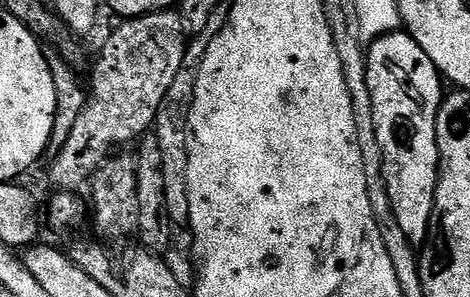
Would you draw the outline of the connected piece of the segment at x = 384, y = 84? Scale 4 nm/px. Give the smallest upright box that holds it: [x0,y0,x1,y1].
[367,30,443,246]

